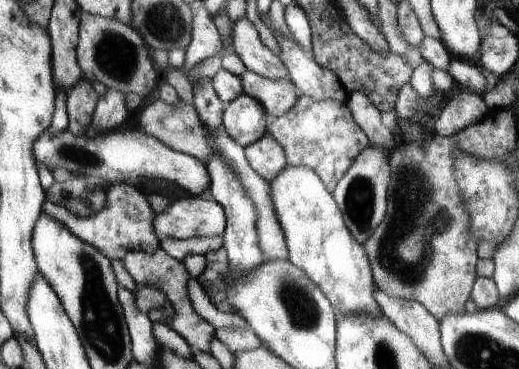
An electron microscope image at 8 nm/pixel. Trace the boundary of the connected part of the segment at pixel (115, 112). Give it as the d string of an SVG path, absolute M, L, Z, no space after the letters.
M107 89L97 100L93 120L94 126L100 131L99 134L114 130L130 117L132 112L126 106L124 95L121 90Z

